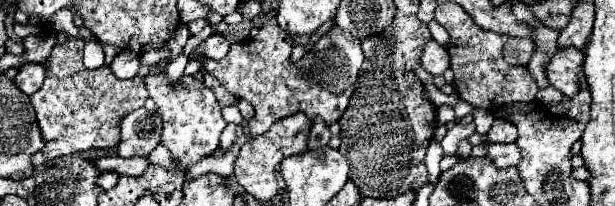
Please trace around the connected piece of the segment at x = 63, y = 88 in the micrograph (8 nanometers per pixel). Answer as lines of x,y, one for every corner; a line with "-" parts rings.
69,37
63,45
51,49
45,65
49,69
45,83
31,95
31,105
37,115
45,149
31,157
33,167
43,165
49,159
79,153
87,149
109,149
119,141
119,121
127,113
143,107
147,89
143,79
117,79
111,67
87,69
83,65
83,39

